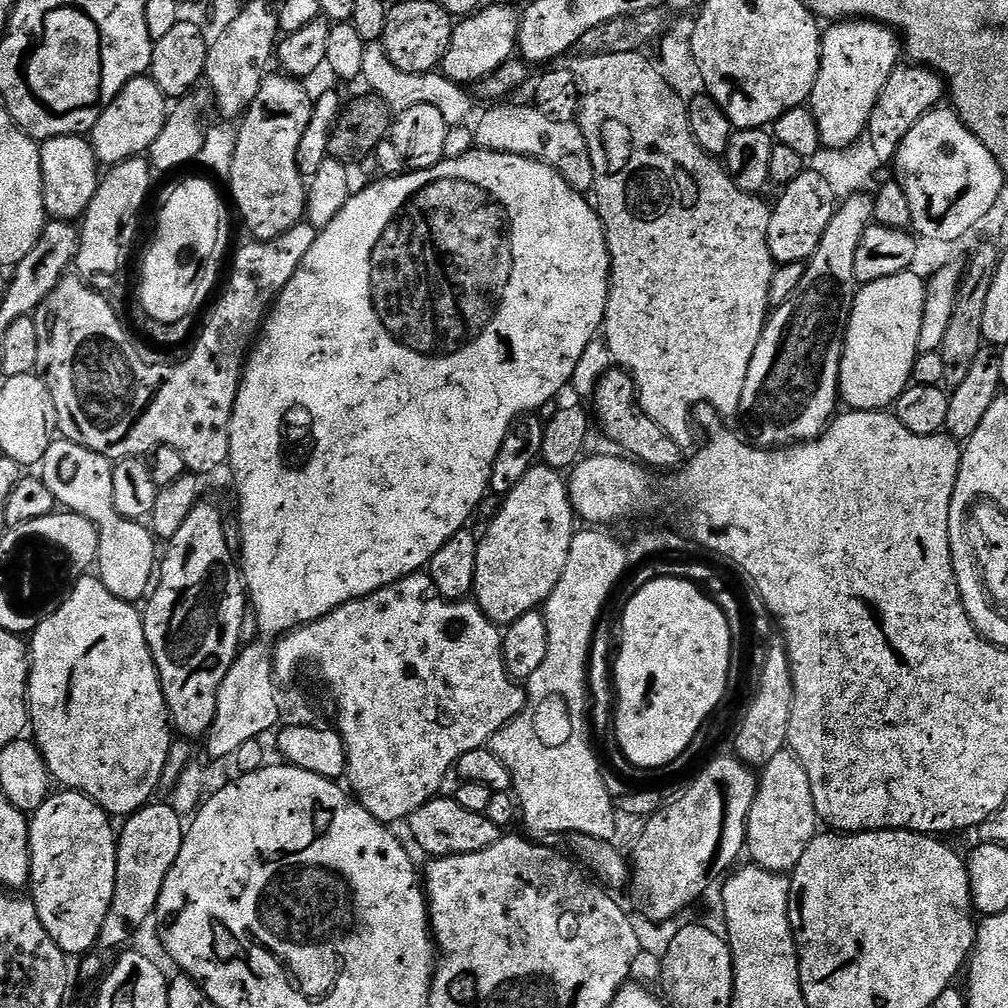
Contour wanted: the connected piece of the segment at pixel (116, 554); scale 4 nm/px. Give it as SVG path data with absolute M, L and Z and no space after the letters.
M56 438L53 439L43 460L38 465L38 475L44 481L48 493L56 499L57 505L61 509L86 518L100 532L95 567L100 568L98 578L106 586L106 590L110 590L110 594L123 600L140 602L149 595L150 585L153 583L154 573L158 568L158 548L156 552L158 541L143 523L125 520L123 516L118 514L118 510L114 506L113 467L113 461L106 459L102 454L98 454L81 444L75 444L72 440Z

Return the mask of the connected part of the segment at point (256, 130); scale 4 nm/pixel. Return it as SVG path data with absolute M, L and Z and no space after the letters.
M268 74L261 83L257 97L244 112L238 124L237 146L234 147L232 165L226 175L226 181L232 187L232 200L240 211L246 227L257 240L273 240L295 224L305 219L308 206L308 189L306 178L298 170L298 142L302 142L302 134L306 134L306 126L310 126L313 97L303 88L299 79L287 74Z

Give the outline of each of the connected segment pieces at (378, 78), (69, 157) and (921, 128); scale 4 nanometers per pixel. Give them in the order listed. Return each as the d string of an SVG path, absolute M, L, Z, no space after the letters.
M369 41L364 47L362 62L362 80L367 83L369 91L382 97L393 113L399 113L416 104L429 104L435 106L442 112L445 122L449 127L463 125L474 105L471 93L461 85L456 84L440 72L426 72L422 75L407 74L405 71L398 70L385 52L381 41Z
M59 136L45 140L40 144L40 165L45 213L53 220L79 221L90 206L102 175L91 143L84 136Z
M937 106L927 112L902 138L896 151L894 167L898 175L898 183L906 190L906 199L910 201L912 228L921 237L928 240L941 240L948 244L951 240L960 240L975 224L980 224L992 212L992 207L1000 200L1000 191L1006 184L1006 178L994 162L994 154L974 138L974 134L961 122L951 107Z

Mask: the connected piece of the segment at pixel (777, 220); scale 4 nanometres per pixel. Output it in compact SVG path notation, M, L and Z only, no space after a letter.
M805 170L794 178L794 182L783 185L780 201L771 205L772 217L768 231L768 245L773 261L781 264L804 264L811 260L818 250L818 242L822 242L822 234L826 234L826 226L830 226L830 218L834 218L838 207L836 192L832 184L820 172Z

